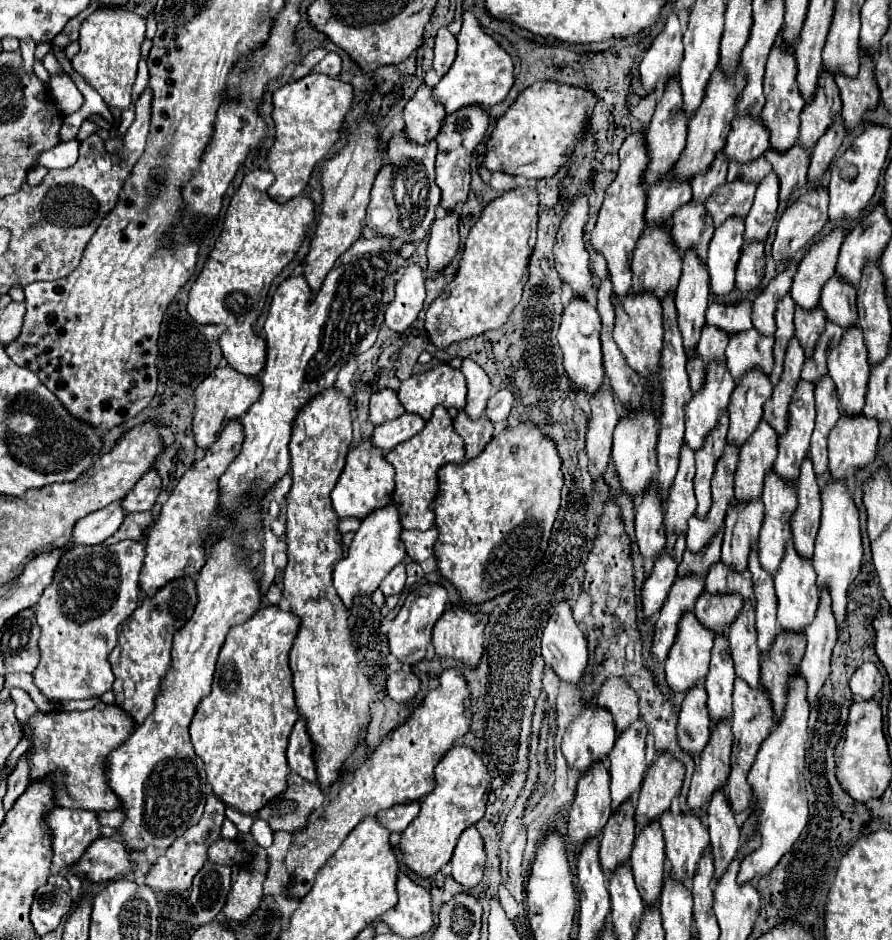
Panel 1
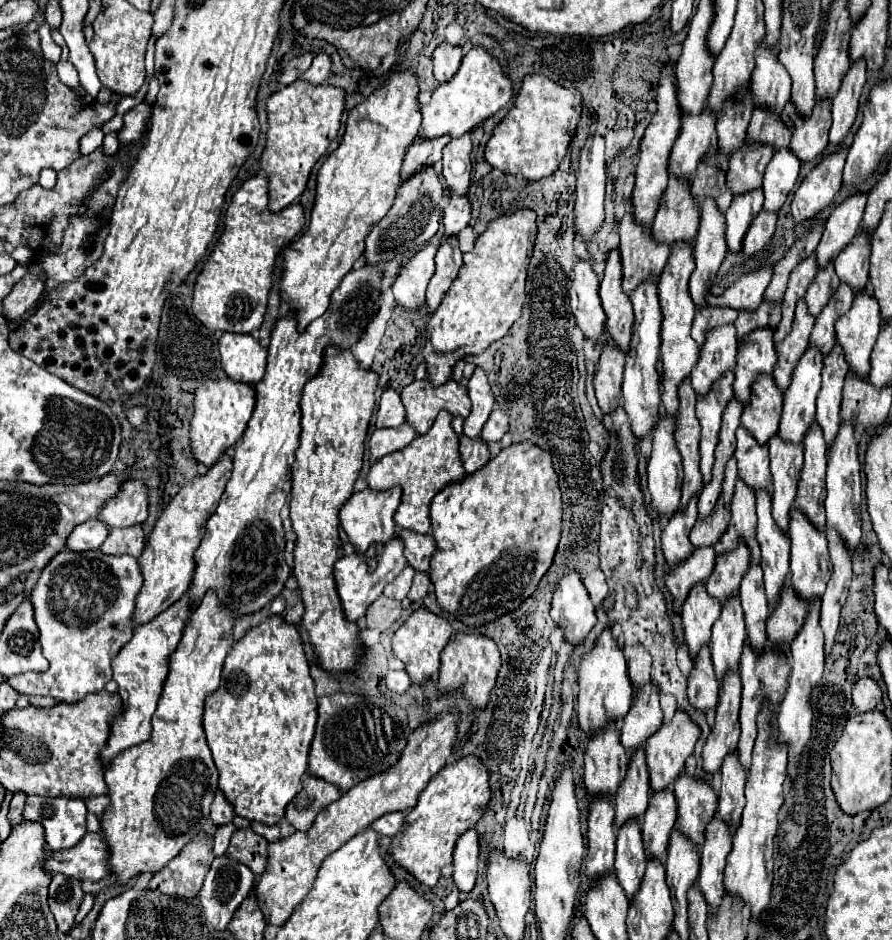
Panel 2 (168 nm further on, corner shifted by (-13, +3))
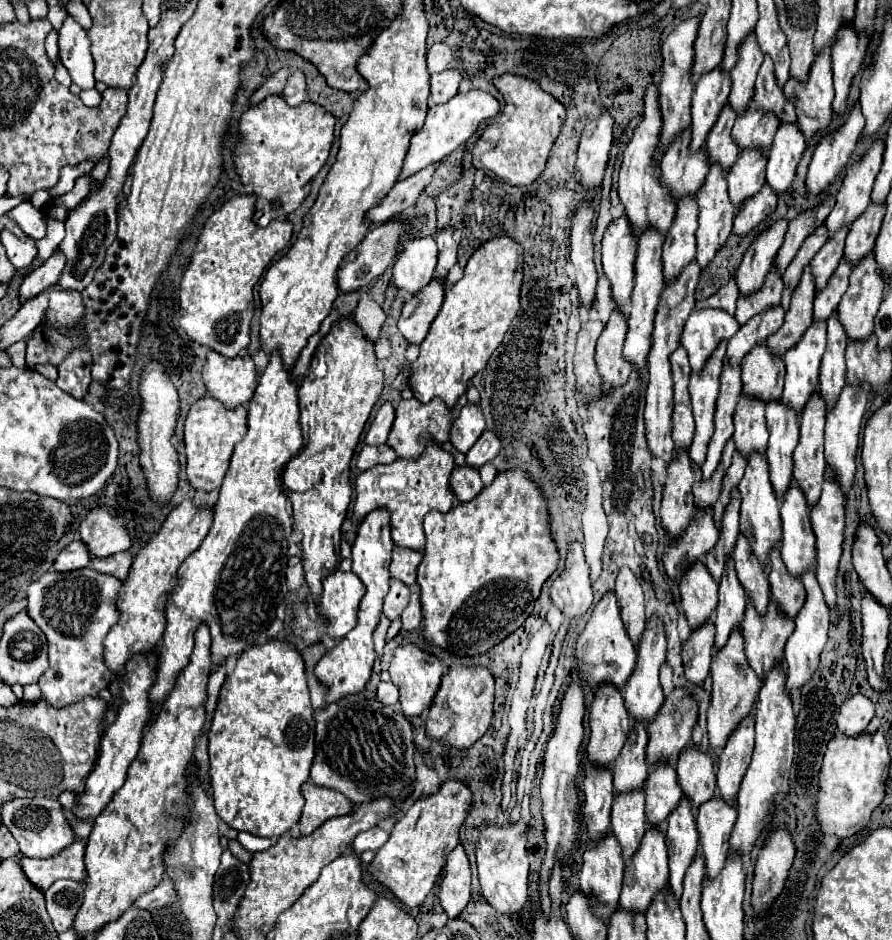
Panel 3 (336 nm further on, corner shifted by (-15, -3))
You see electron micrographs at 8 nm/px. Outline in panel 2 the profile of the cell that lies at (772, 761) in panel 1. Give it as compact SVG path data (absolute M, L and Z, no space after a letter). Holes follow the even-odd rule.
M819 599L811 601L807 619L803 623L803 627L799 629L799 633L795 635L795 639L789 645L791 651L791 675L789 675L789 685L785 691L783 701L779 703L777 709L777 717L775 717L775 725L777 725L777 735L779 735L779 743L789 745L789 771L797 769L799 763L799 755L803 753L809 737L811 737L811 721L813 721L813 707L811 707L811 691L813 687L821 681L823 677L823 659L825 659L825 651L823 651L823 631L819 625Z

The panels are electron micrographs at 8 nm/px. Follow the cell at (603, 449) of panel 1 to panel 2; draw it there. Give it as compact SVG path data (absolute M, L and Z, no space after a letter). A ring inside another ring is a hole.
M605 341L597 371L595 371L595 379L593 379L595 395L597 395L597 401L603 413L613 413L619 405L617 397L621 397L623 367L625 367L623 351L611 345L609 341Z

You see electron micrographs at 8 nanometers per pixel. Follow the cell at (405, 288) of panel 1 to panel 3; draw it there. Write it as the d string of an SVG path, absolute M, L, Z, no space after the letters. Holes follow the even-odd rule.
M433 237L413 239L403 243L403 253L393 267L393 283L399 291L419 293L429 285L435 273L437 243Z

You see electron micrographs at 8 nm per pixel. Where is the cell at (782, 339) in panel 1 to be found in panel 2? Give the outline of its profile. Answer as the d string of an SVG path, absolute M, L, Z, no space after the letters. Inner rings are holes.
M811 253L809 257L805 257L801 263L797 263L797 267L793 269L791 277L789 277L789 283L787 283L787 291L783 295L783 317L781 317L781 323L777 325L777 331L775 331L775 341L781 341L787 333L789 333L789 327L791 327L791 321L793 321L793 311L795 311L795 305L797 301L805 295L809 283L813 281L813 275L817 273L817 259L815 259L815 253Z

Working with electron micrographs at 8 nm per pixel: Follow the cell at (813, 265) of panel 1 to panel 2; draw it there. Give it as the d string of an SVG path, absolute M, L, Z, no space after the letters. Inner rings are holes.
M855 193L831 209L821 243L817 245L817 251L815 251L819 267L833 261L835 255L839 255L839 251L859 231L863 211L865 211L865 201L867 201L867 193Z

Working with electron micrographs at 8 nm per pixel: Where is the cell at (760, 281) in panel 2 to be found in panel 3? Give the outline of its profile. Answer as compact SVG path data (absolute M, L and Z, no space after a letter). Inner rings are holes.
M777 221L765 233L761 233L759 239L749 247L741 267L735 273L735 283L739 285L741 295L747 297L751 293L757 293L763 287L773 267L775 255L783 245L785 231L787 231L787 221Z

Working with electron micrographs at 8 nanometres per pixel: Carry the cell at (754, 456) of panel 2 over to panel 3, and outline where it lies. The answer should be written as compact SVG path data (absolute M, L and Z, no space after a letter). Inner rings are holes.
M741 397L737 409L735 409L735 433L733 441L745 457L751 457L751 453L765 453L769 431L765 425L765 407L761 401Z

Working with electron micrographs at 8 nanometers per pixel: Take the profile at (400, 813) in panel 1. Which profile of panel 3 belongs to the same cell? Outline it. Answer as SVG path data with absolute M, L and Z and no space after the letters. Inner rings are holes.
M371 827L371 829L367 829L367 831L363 831L363 833L359 833L359 835L355 837L355 841L353 841L353 851L355 851L355 853L363 853L363 851L367 851L367 849L377 851L379 847L383 847L383 845L387 843L387 837L389 837L389 833L387 833L385 829L381 829L381 827Z

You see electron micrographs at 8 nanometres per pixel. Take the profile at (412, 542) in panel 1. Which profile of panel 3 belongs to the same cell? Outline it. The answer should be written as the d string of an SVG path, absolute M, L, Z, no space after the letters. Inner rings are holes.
M393 547L393 563L391 563L391 575L401 579L405 585L411 587L411 591L419 591L417 585L417 567L421 563L423 553L415 549L403 549Z

